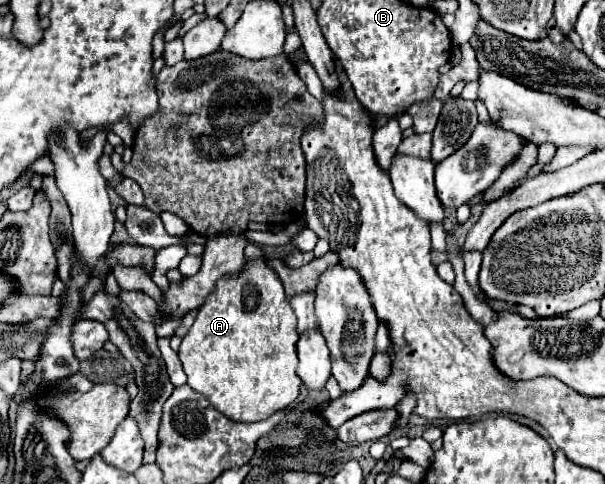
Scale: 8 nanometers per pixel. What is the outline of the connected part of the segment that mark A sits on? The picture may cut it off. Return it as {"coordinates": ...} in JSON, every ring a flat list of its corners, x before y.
{"coordinates":[[266,257,248,259,240,273,220,277,214,285,214,291,198,307,196,321,184,335,178,351,178,357,188,375,188,385,202,393,226,417,244,423,262,421,272,413,286,409,296,401,302,385,300,377,296,375,296,315,288,303,280,277,266,263]]}

